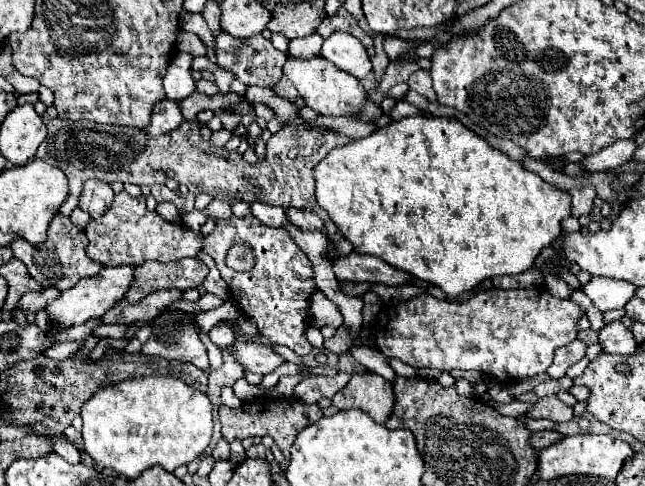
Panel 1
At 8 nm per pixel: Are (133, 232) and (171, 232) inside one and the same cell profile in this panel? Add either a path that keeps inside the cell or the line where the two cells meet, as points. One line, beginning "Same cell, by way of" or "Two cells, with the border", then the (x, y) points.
Same cell, by way of (153, 237)

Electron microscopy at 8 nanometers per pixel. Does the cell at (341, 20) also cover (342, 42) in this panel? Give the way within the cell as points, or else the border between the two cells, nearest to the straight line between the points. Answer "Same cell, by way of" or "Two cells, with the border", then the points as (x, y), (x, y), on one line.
Two cells, with the border (324, 38), (330, 37), (336, 32), (349, 32), (357, 37), (366, 48)

